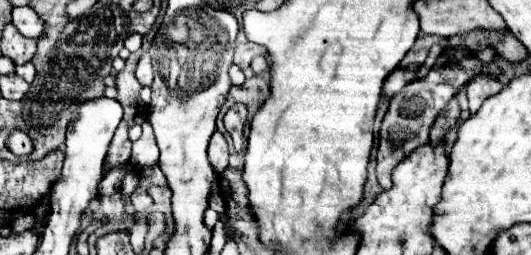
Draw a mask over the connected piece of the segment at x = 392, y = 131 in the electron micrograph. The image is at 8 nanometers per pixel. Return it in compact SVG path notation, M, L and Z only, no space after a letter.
M454 49L450 53L444 53L440 57L436 69L430 69L430 73L424 79L416 79L416 81L408 83L402 91L398 91L390 99L390 107L388 107L382 127L380 127L380 145L378 145L378 155L376 155L376 161L378 161L376 173L378 173L378 183L382 189L392 187L392 179L390 179L392 169L402 159L406 159L408 153L412 153L416 147L420 147L428 141L428 133L430 133L430 127L432 127L438 111L442 111L448 105L448 101L452 99L452 95L456 95L458 89L464 87L476 75L500 77L502 73L494 63L484 67L466 49Z

